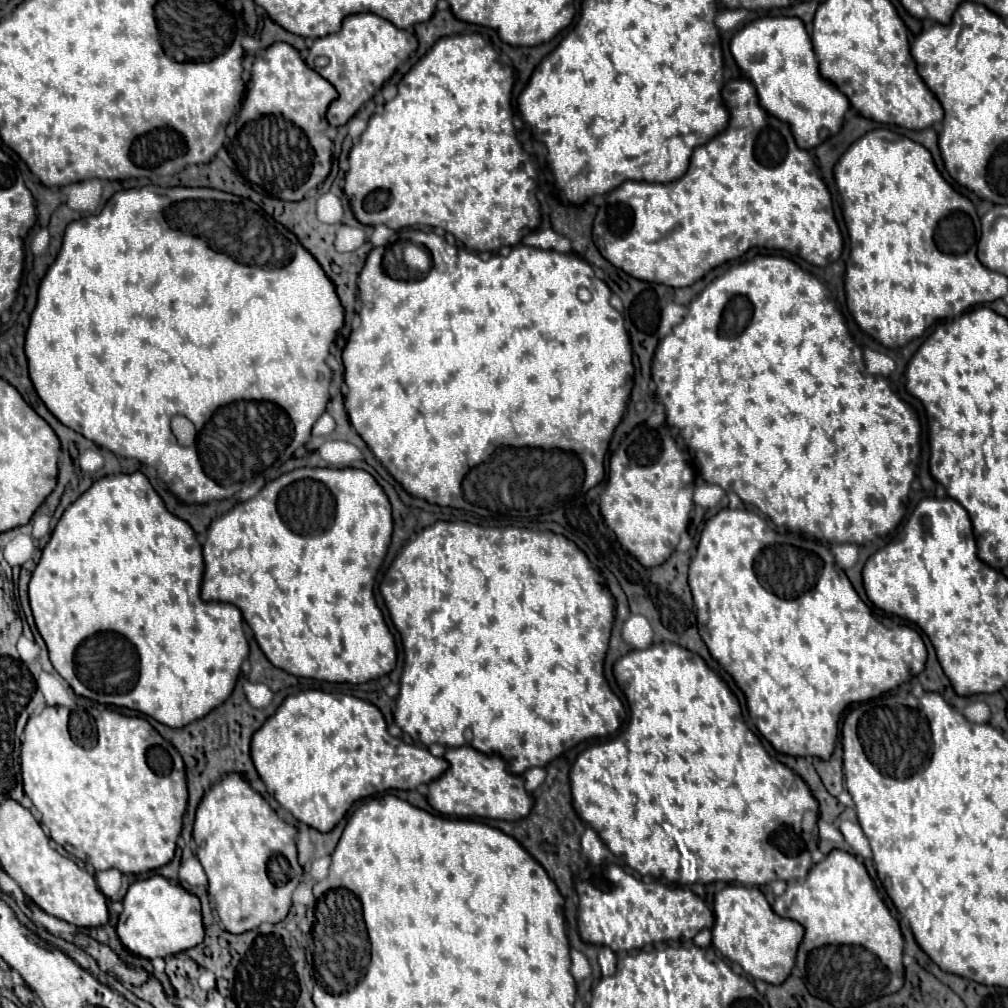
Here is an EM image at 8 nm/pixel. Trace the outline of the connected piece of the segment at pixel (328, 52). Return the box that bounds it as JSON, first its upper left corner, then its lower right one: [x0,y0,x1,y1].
[306,14,418,124]

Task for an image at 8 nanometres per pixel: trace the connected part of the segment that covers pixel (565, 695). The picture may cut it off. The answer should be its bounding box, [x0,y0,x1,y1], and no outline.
[380,522,626,776]

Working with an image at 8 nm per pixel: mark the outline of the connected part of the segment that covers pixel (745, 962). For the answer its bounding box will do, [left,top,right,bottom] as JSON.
[712,886,804,984]

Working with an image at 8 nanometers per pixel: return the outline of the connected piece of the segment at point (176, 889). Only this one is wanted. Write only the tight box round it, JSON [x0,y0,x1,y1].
[118,876,204,958]

